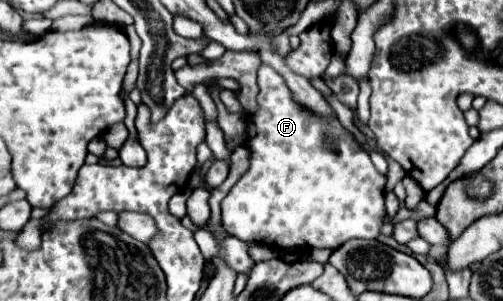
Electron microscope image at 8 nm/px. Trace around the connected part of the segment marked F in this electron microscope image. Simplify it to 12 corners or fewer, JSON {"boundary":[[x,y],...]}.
{"boundary":[[258,68],[230,236],[378,238],[382,176],[334,118]]}

